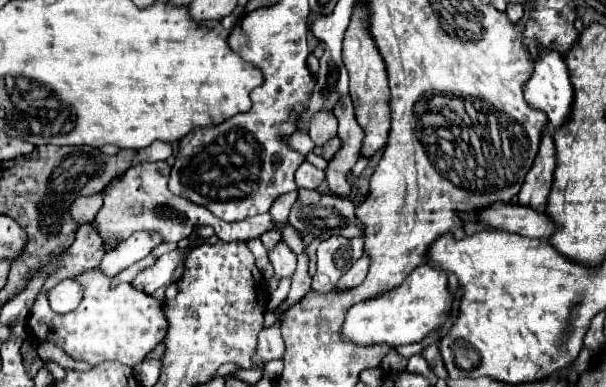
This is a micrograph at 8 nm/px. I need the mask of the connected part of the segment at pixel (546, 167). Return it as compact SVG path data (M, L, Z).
M546 127L540 141L540 151L534 159L532 169L528 171L524 185L518 193L520 205L528 205L532 209L544 211L548 205L548 195L552 189L554 179L554 167L556 167L556 155L554 155L554 139L550 129Z

